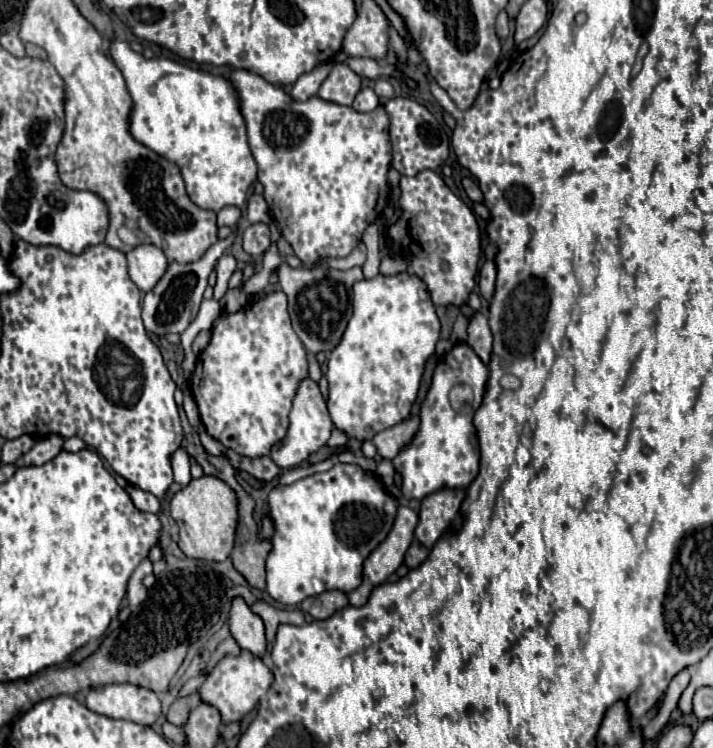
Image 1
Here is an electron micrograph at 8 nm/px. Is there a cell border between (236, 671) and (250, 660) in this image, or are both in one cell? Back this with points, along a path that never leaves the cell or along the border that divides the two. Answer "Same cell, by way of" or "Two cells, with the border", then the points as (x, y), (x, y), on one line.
Same cell, by way of (243, 669)

